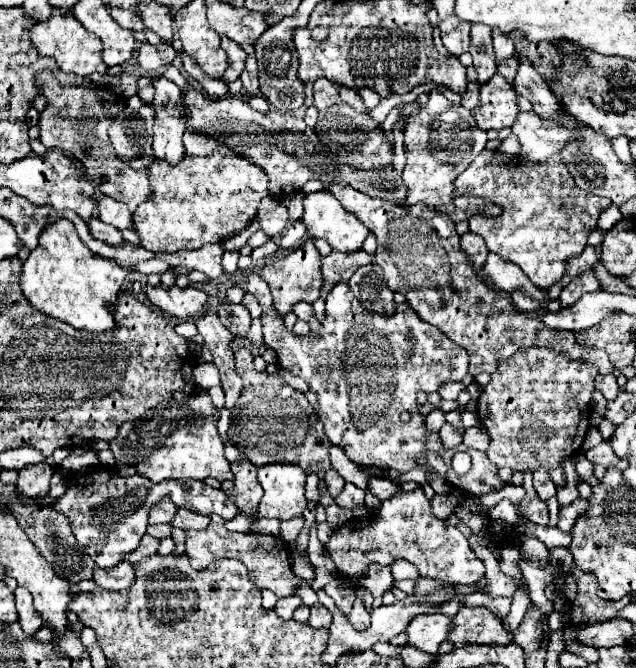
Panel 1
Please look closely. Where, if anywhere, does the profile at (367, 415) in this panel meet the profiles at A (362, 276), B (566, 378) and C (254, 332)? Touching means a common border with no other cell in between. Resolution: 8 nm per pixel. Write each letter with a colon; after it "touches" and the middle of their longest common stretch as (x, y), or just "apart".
A: touches (365, 307)
B: touches (492, 460)
C: touches (261, 330)

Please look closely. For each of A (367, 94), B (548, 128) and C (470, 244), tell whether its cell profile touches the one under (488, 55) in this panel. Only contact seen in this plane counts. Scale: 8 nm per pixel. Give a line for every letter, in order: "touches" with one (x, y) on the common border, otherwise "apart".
A: apart
B: apart
C: apart

